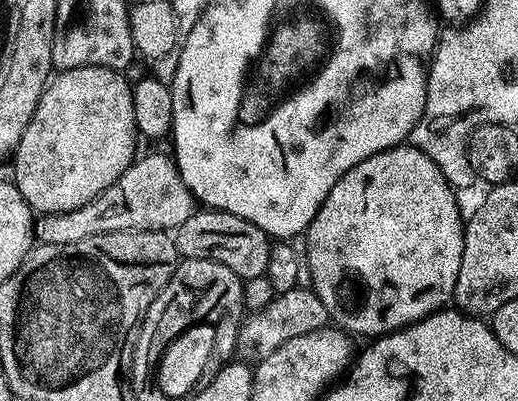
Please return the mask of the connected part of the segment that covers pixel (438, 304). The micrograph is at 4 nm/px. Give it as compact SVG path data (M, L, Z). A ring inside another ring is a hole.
M399 145L389 147L386 151L377 151L372 157L362 159L360 165L348 169L348 173L344 173L344 177L340 177L340 181L336 181L336 185L332 185L332 189L320 205L316 217L306 228L304 232L304 240L306 239L305 262L310 262L310 267L314 271L331 271L334 274L334 284L331 285L330 291L336 298L346 299L349 297L350 291L346 288L346 282L349 279L354 282L354 287L358 290L359 297L362 298L358 303L358 308L354 311L354 315L358 319L352 320L350 323L351 328L349 328L355 336L377 337L392 331L401 331L403 327L409 327L411 323L418 323L427 315L443 310L453 300L456 281L460 272L461 258L464 254L464 220L460 209L456 205L451 180L446 180L446 175L442 171L445 170L439 164L432 162L420 148L413 145Z

